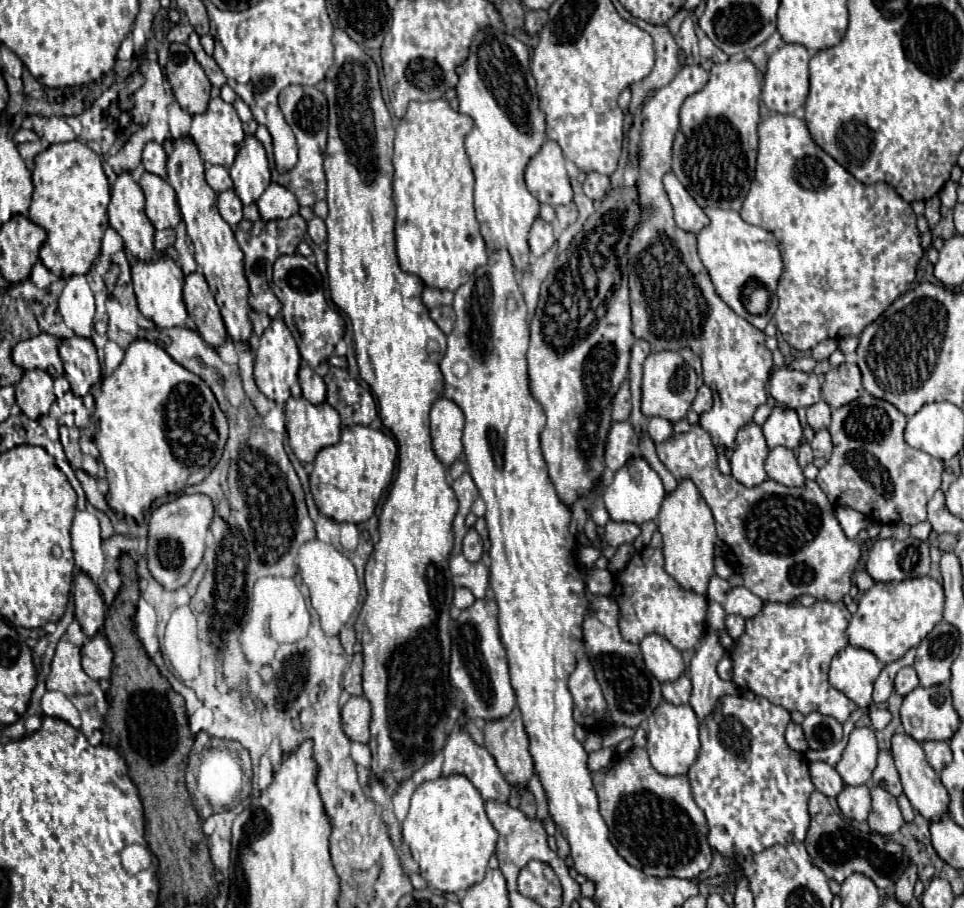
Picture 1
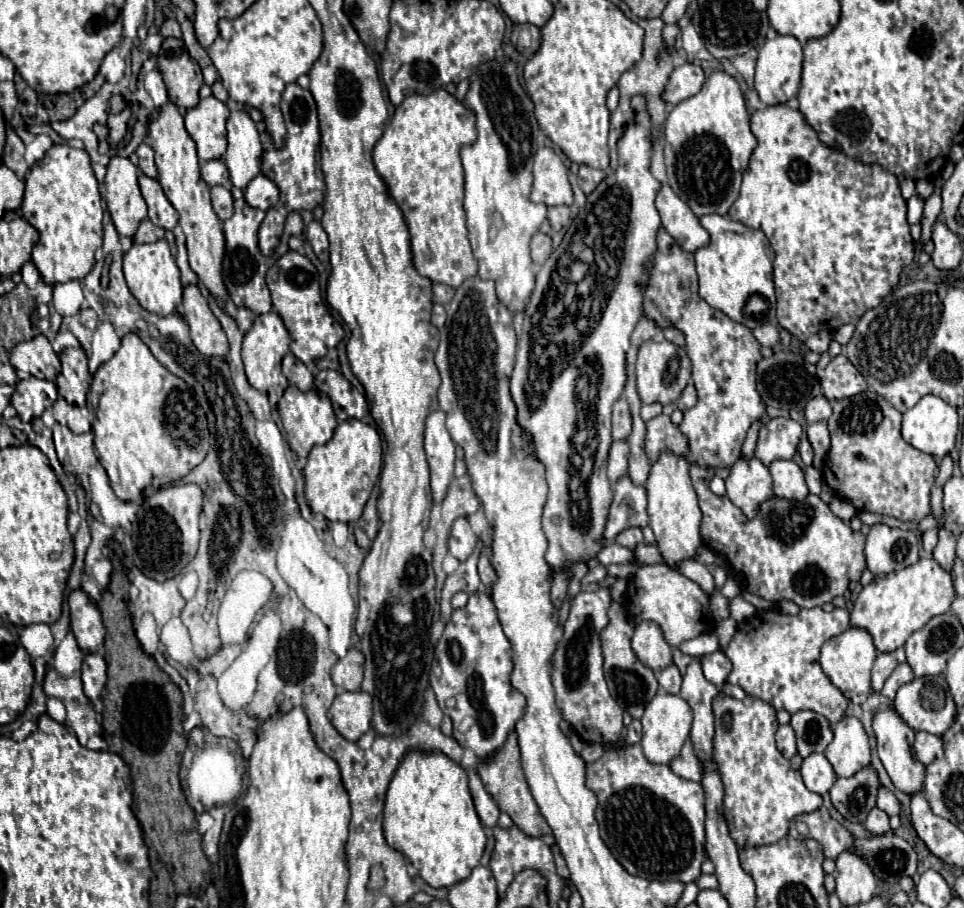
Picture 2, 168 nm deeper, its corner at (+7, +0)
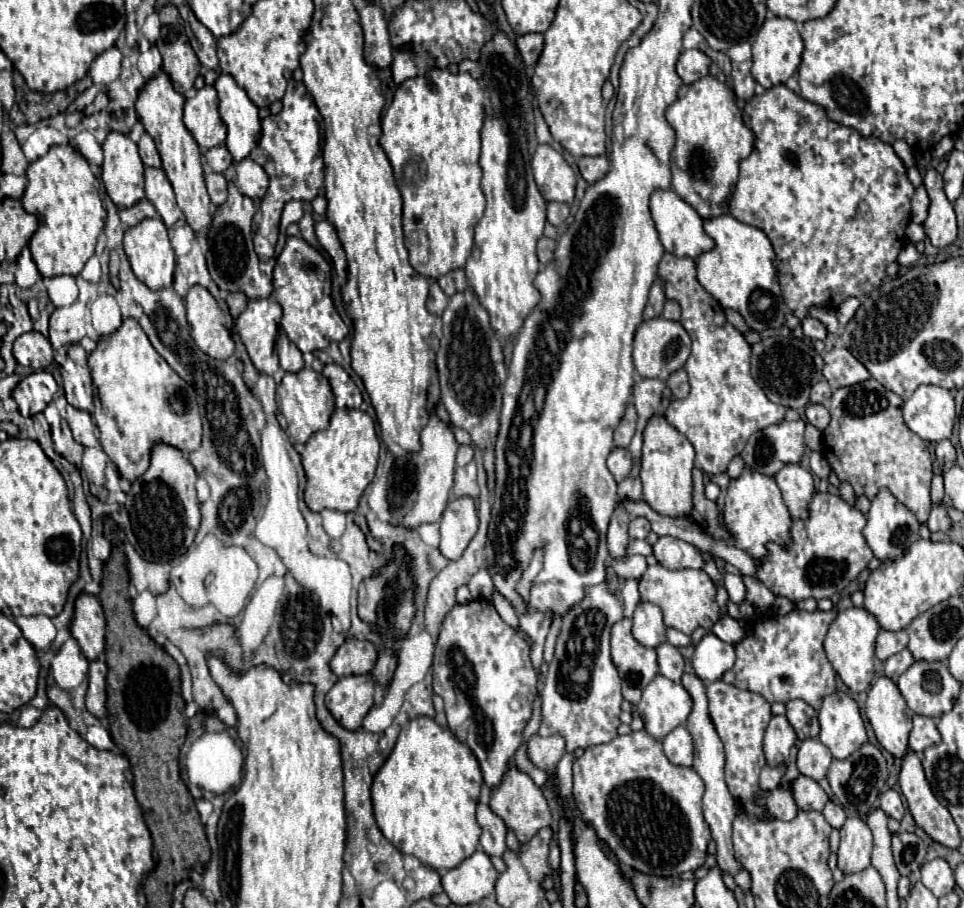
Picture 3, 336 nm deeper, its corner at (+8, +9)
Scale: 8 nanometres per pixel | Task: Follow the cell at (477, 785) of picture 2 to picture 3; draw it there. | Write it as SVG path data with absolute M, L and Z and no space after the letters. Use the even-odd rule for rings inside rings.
M477 802L477 822L483 830L481 834L481 846L489 856L503 856L507 844L505 844L505 834L507 826L505 822L485 804Z

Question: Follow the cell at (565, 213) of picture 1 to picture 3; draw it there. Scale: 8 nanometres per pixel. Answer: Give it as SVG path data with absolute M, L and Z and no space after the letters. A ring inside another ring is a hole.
M549 202L549 208L547 208L547 220L553 224L553 226L559 226L567 216L569 216L569 206L567 204L561 204L561 202Z

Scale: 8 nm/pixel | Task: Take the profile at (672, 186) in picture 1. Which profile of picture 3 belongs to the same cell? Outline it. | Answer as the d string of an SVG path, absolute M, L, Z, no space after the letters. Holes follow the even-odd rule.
M673 188L655 190L651 194L651 216L655 220L663 248L675 256L697 258L699 254L711 250L711 246L715 244L715 242L711 242L711 238L707 238L707 234L703 230L701 216L687 202L683 202L683 198L679 198Z

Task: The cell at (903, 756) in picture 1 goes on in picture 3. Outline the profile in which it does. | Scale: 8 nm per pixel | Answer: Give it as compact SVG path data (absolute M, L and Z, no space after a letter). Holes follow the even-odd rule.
M881 676L871 686L865 702L865 714L881 748L887 750L893 758L903 758L903 754L909 750L907 738L911 732L913 714L893 680Z

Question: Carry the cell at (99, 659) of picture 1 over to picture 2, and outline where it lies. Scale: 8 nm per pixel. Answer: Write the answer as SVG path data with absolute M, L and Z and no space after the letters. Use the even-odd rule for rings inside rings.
M88 653L84 657L82 667L82 681L84 681L84 693L86 697L96 703L100 699L100 693L106 685L106 663L100 653Z

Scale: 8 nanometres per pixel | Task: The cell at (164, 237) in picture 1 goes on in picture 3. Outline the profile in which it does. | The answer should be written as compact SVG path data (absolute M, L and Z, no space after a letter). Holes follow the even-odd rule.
M143 198L135 206L119 210L119 216L121 216L121 222L125 222L127 226L137 226L139 222L143 222L147 218L157 218L157 210L149 204L147 198Z

